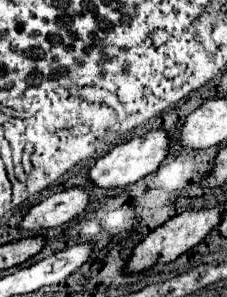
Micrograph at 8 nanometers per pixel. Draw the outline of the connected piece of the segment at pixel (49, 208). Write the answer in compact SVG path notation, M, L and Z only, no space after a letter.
M83 186L67 188L51 198L43 200L41 204L33 206L21 222L21 228L27 230L41 230L61 226L73 218L77 218L89 204L89 194Z

